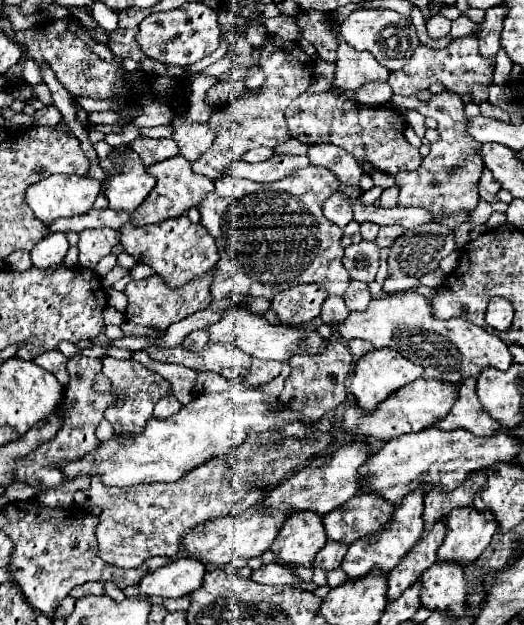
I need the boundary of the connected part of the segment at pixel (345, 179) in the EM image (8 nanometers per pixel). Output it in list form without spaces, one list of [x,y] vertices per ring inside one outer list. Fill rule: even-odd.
[[[312,145],[308,147],[308,159],[316,167],[324,167],[338,177],[342,185],[358,185],[362,169],[350,153],[334,145]]]

